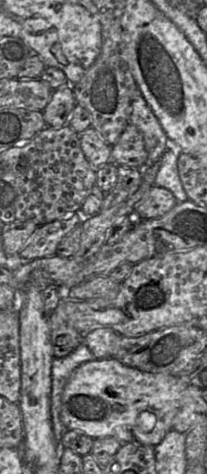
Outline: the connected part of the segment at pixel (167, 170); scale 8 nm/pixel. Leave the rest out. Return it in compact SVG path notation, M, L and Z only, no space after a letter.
M169 143L169 147L160 159L155 185L170 190L178 202L185 202L189 200L189 197L179 176L178 157L180 153L182 152Z

